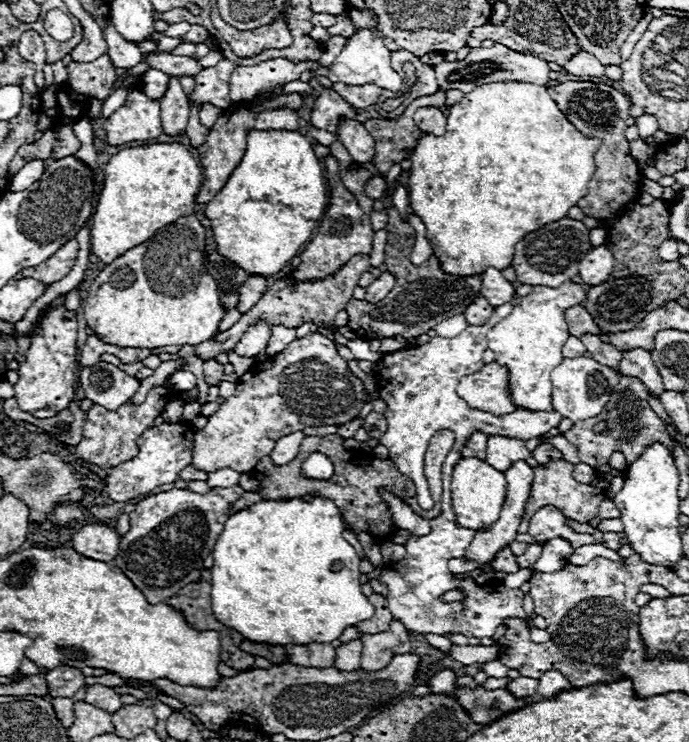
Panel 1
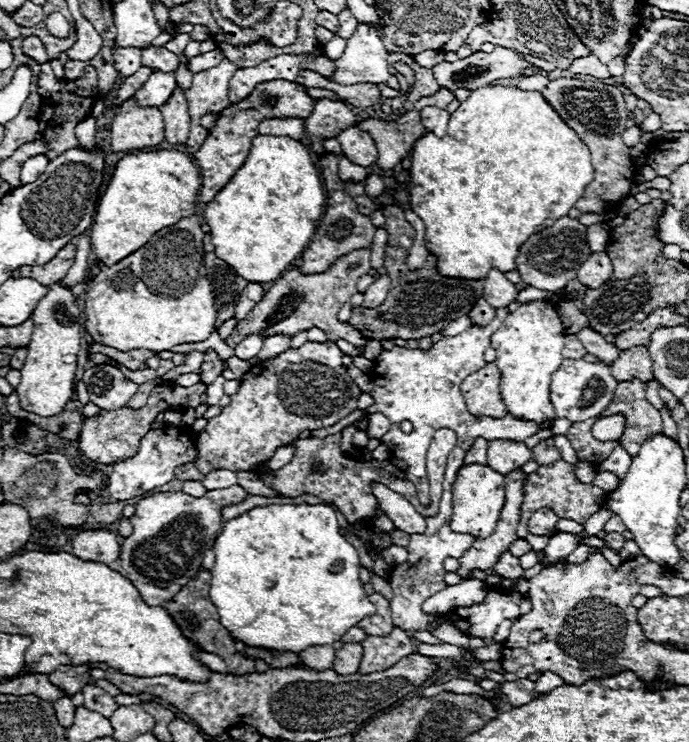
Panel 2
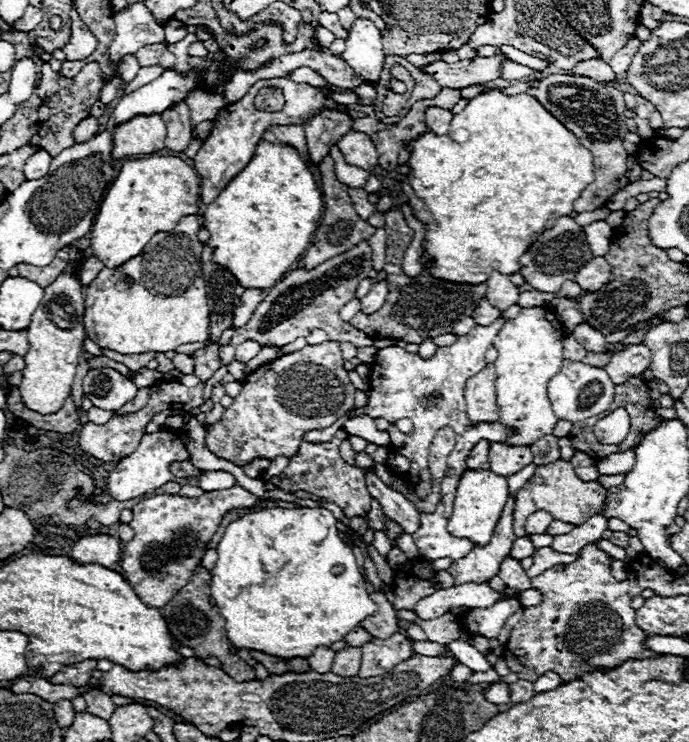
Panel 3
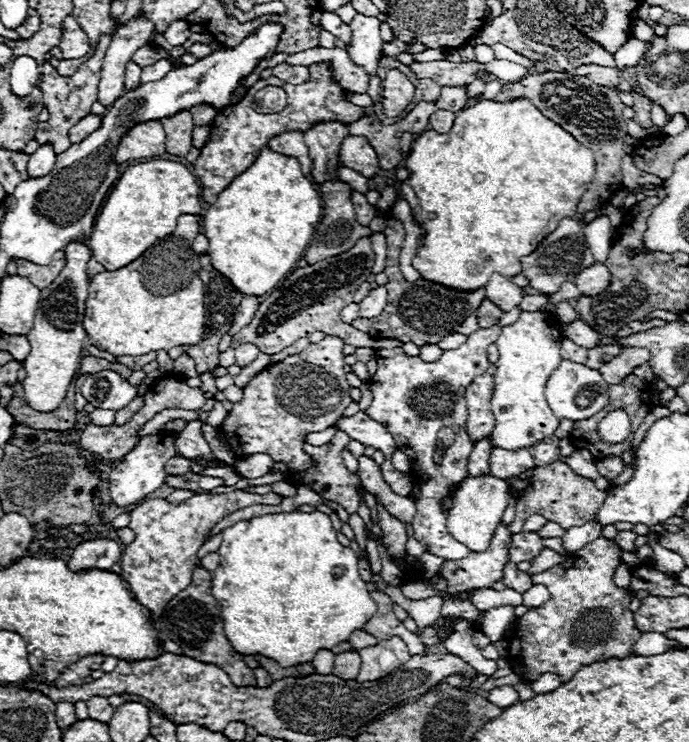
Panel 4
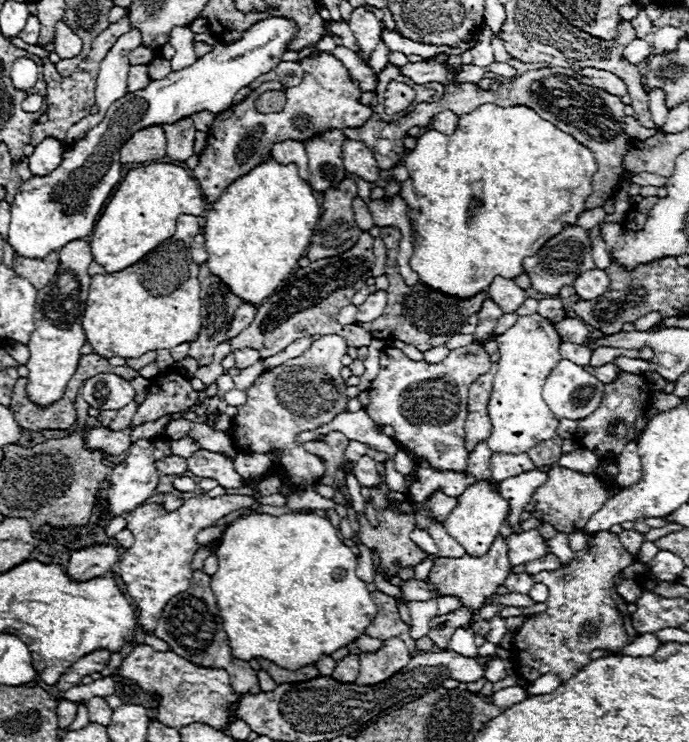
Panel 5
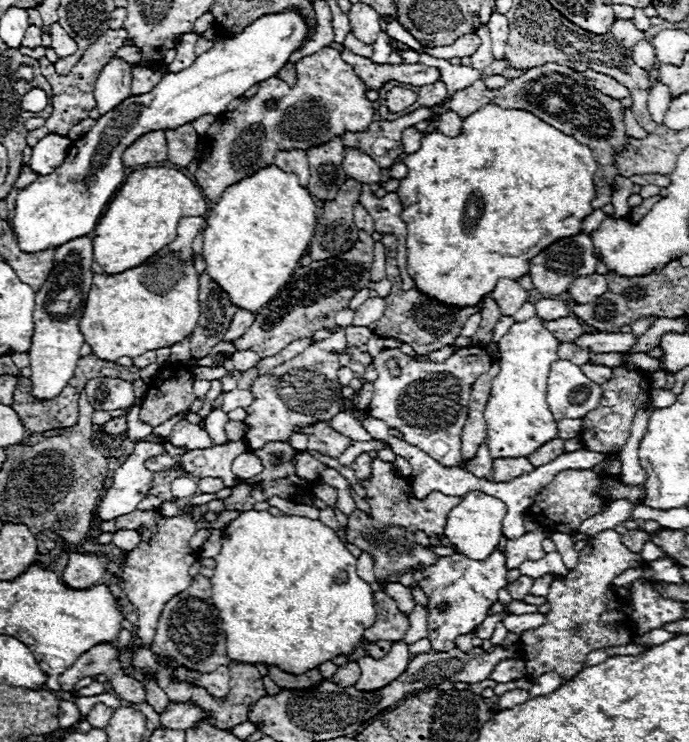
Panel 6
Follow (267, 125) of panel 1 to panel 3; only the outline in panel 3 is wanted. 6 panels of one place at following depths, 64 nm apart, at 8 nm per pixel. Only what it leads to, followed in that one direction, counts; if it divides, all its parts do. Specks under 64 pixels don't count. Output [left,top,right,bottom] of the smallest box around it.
[264,126,312,168]

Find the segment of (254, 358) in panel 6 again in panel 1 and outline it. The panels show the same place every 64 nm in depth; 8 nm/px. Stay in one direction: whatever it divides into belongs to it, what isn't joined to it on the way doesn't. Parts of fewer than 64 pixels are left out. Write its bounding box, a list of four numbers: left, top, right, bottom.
[234,322,270,356]

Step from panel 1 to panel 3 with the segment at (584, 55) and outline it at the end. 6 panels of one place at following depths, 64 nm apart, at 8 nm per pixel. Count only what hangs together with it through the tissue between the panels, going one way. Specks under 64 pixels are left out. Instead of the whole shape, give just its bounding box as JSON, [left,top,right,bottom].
[572,60,616,82]

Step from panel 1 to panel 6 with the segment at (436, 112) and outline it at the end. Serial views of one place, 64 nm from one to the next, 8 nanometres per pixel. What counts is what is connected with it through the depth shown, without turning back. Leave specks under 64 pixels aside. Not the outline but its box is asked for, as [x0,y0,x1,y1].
[436,112,462,138]

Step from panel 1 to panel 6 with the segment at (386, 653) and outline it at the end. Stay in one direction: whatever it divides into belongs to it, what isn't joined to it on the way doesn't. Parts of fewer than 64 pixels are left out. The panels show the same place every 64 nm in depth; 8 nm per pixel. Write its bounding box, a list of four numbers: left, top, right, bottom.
[354,640,410,692]

